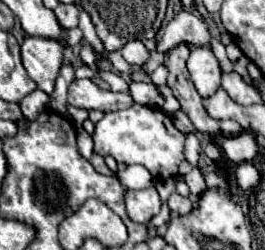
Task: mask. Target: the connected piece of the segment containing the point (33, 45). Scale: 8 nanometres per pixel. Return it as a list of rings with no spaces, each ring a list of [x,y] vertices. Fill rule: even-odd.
[[[26,37],[22,43],[22,65],[38,89],[50,93],[62,65],[64,45],[48,37]]]

